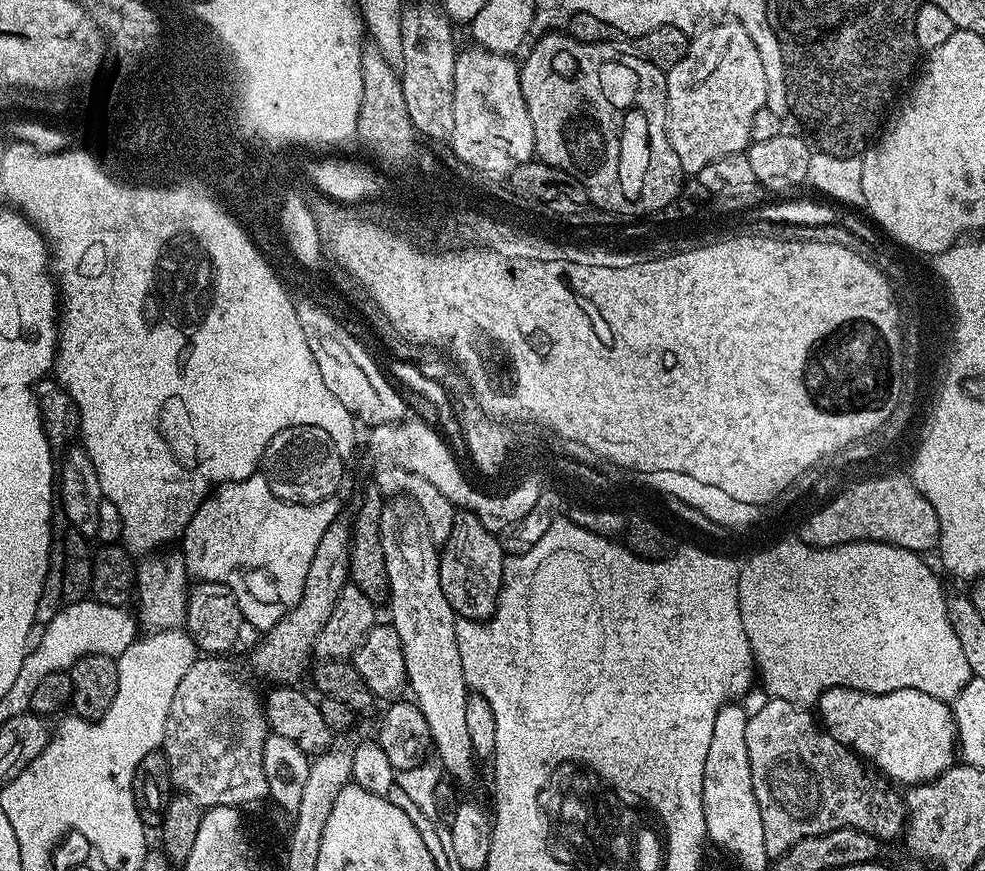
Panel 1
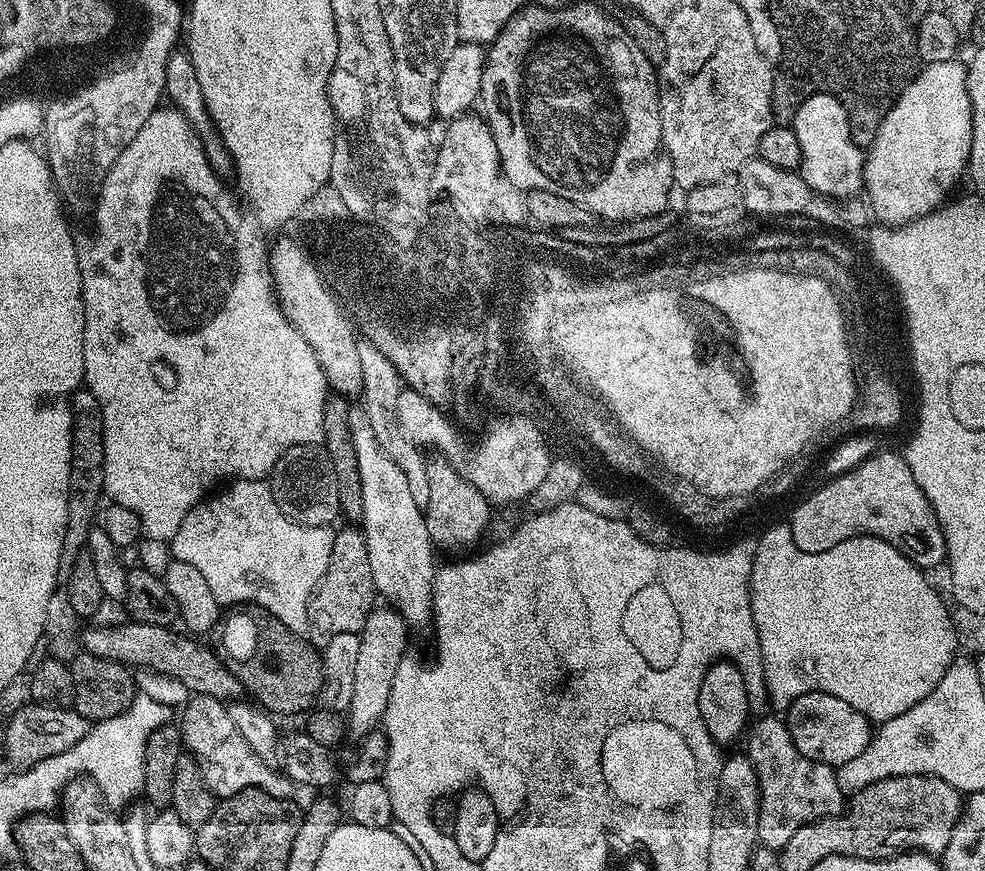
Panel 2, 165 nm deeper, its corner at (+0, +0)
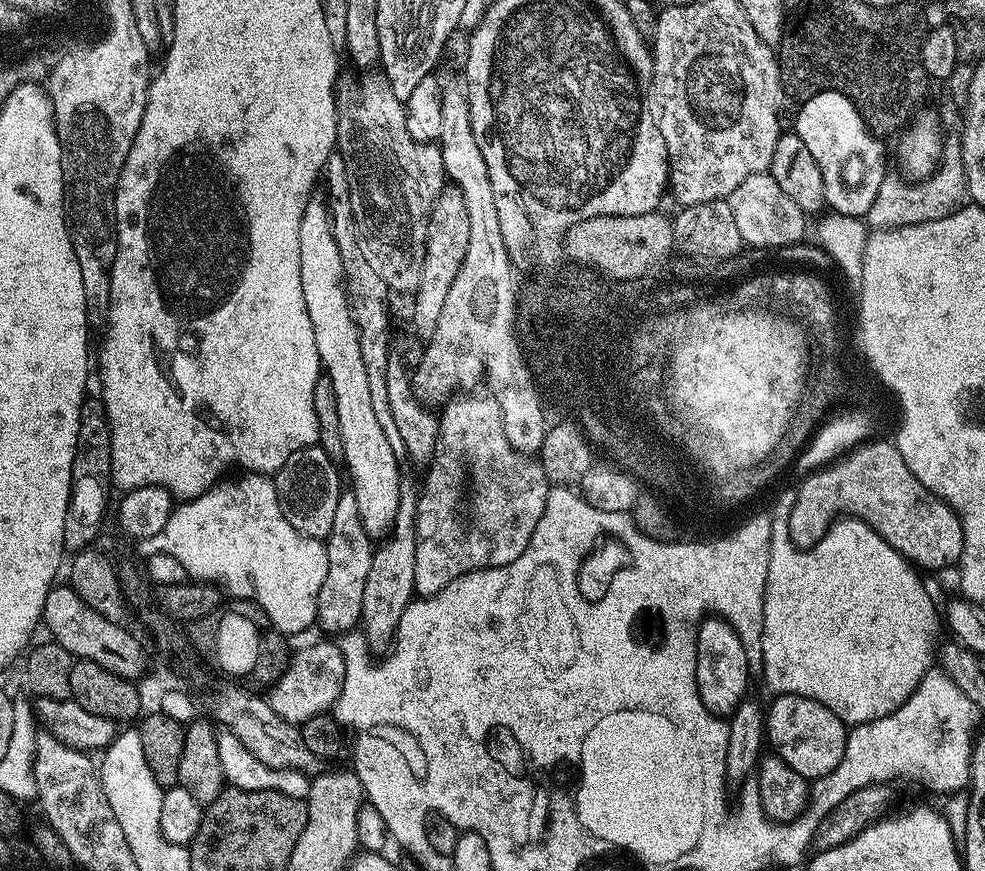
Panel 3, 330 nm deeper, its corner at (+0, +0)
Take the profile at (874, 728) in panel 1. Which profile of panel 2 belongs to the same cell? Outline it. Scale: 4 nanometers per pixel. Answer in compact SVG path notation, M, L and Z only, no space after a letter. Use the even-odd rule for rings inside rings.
M811 692L802 694L786 709L786 723L798 751L806 758L831 766L850 762L862 750L866 750L874 735L873 721L867 720L850 702L834 698L834 694Z

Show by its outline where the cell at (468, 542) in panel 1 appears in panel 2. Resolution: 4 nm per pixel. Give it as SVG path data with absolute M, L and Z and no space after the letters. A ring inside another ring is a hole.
M439 454L428 460L426 475L430 482L430 502L423 508L424 521L433 545L437 549L468 548L478 543L480 535L488 528L490 501Z

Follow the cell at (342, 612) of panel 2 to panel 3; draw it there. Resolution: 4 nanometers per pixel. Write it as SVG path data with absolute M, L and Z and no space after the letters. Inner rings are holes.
M351 490L340 493L334 523L330 525L330 535L326 538L326 547L328 569L326 582L322 582L322 590L318 590L316 624L328 632L347 634L360 624L362 593L366 587L366 574L370 574L370 562L374 551L373 537L368 536L366 526L362 526L362 514L358 514L358 501Z

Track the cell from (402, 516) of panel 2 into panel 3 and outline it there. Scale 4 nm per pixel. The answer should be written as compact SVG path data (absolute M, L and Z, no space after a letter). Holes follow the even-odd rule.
M313 194L304 201L302 222L298 226L298 254L300 255L300 273L302 274L302 298L306 298L306 314L310 314L310 326L314 326L314 342L318 346L320 366L323 375L330 378L334 385L334 402L338 402L338 430L342 434L342 457L346 476L352 479L350 490L358 501L358 514L362 514L362 526L366 526L366 534L373 538L383 537L391 531L400 501L398 457L390 448L389 439L383 434L381 424L373 411L370 399L369 381L366 378L366 366L362 362L362 346L358 338L358 330L354 318L350 314L348 292L344 288L342 274L342 257L338 254L338 242L334 242L332 219L328 213L325 197Z

